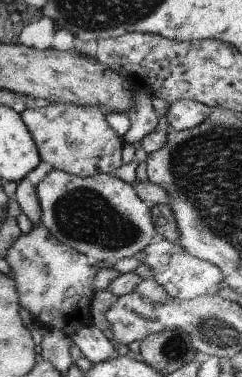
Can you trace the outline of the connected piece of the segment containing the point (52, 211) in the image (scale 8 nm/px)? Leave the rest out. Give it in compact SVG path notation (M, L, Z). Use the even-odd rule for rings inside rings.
M52 170L38 182L34 192L40 204L42 226L62 246L70 246L78 254L84 254L88 262L112 264L116 260L128 260L144 250L152 240L158 240L150 206L136 196L132 184L122 182L114 174L80 178Z

